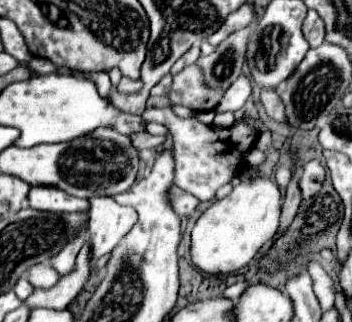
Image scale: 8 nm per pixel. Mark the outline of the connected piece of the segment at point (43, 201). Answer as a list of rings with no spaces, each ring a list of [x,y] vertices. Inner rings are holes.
[[[33,186],[27,194],[27,202],[33,210],[43,212],[73,212],[73,210],[87,210],[89,202],[65,194],[55,186]]]

